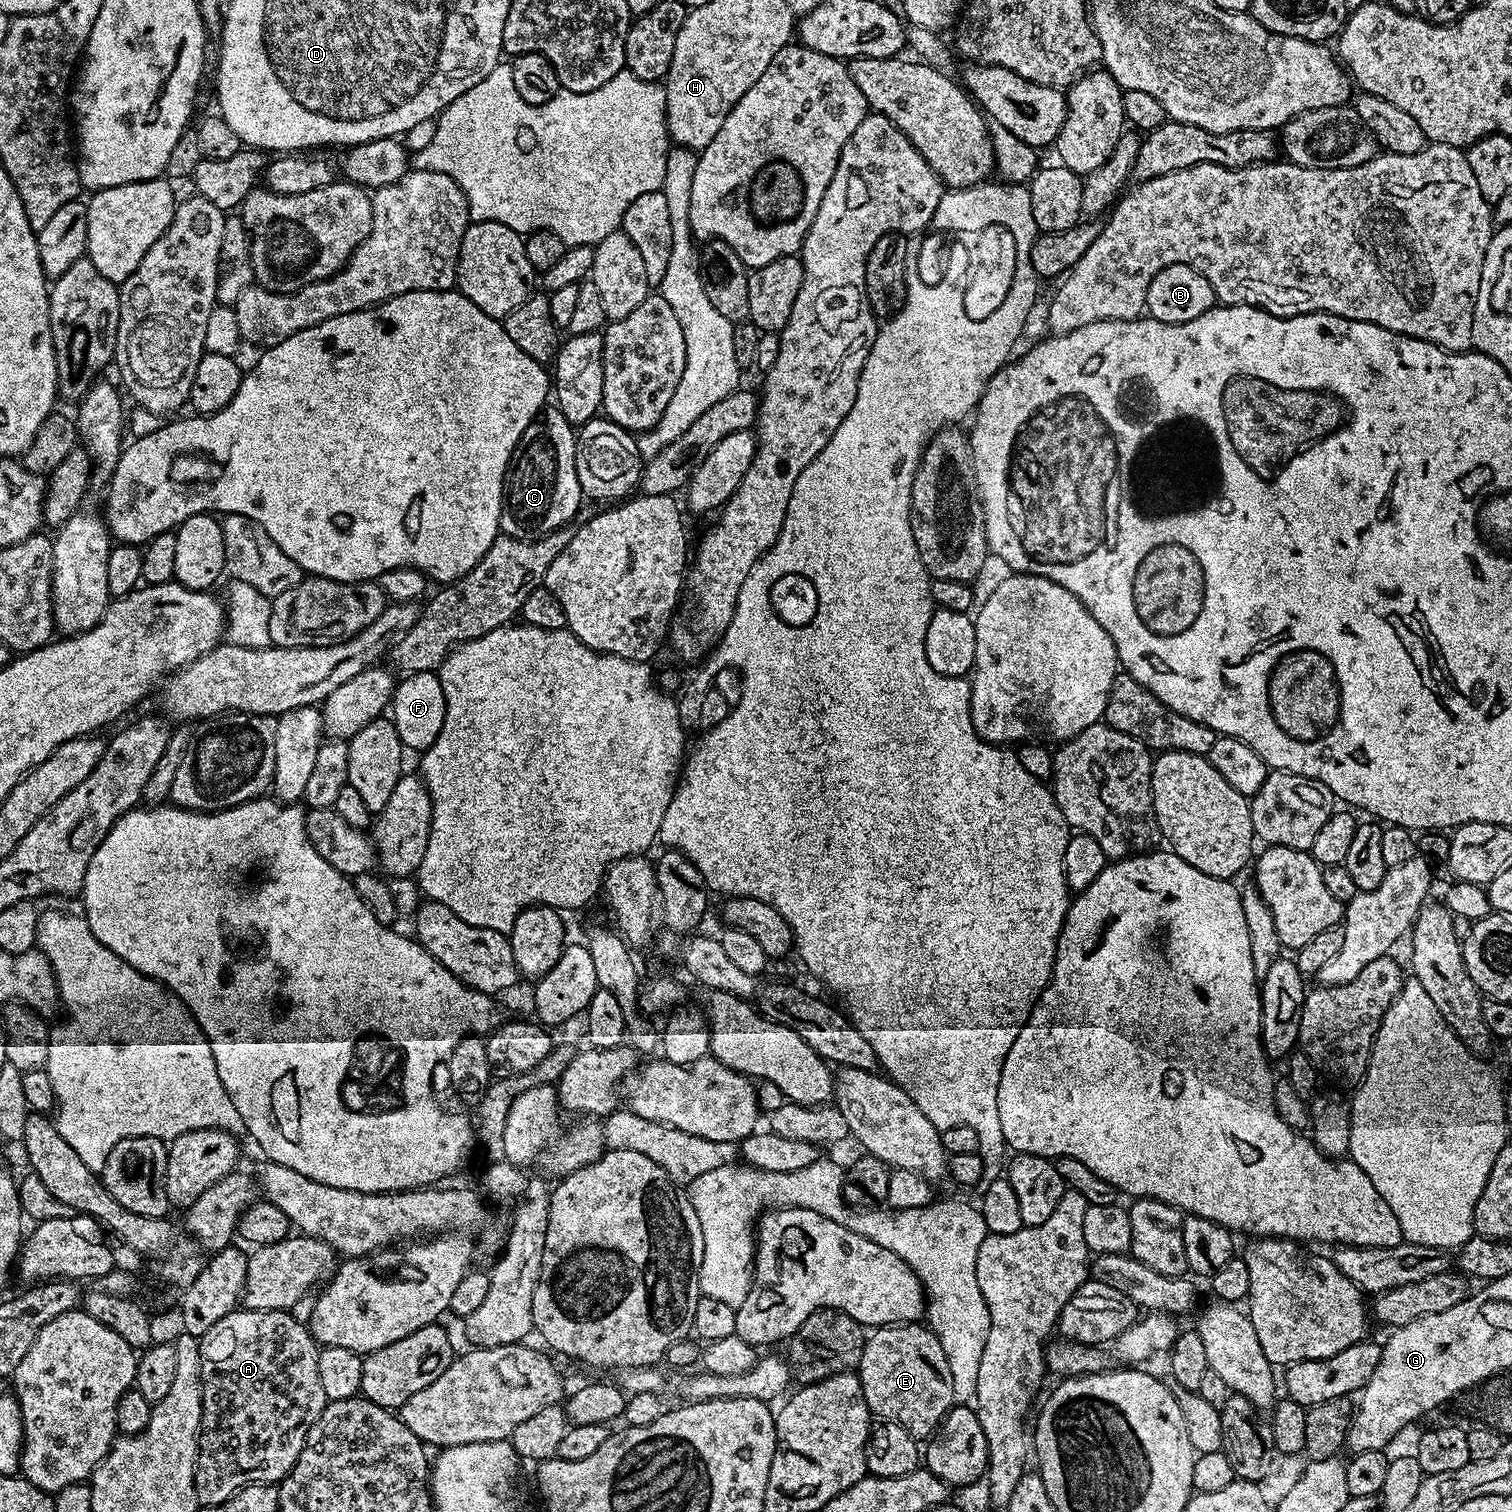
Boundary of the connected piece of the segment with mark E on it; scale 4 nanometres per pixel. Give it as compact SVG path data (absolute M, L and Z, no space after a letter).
M920 1322L890 1324L875 1329L865 1339L858 1375L869 1413L877 1421L898 1422L898 1426L902 1426L918 1442L931 1437L940 1427L944 1415L954 1406L954 1382L950 1378L950 1362L946 1362L942 1342L931 1328Z

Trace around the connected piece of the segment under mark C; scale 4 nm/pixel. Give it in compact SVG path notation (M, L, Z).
M555 406L545 407L533 418L530 426L526 426L518 446L512 452L508 470L504 473L504 501L500 511L500 531L503 535L515 540L537 540L549 536L551 532L557 532L559 528L569 527L573 523L571 520L577 519L582 507L576 469L577 435L577 429Z

